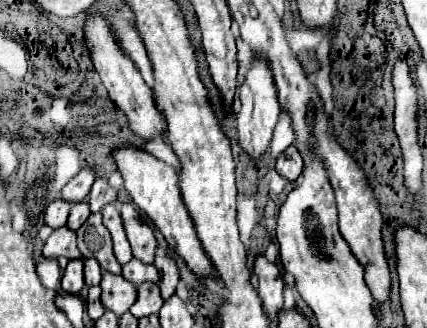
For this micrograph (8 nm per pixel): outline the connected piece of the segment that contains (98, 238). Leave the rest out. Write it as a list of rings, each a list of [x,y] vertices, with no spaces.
[[[90,214],[90,218],[76,230],[78,234],[78,250],[84,258],[98,260],[100,268],[106,272],[120,274],[122,268],[112,252],[110,232],[102,224],[102,214]]]

